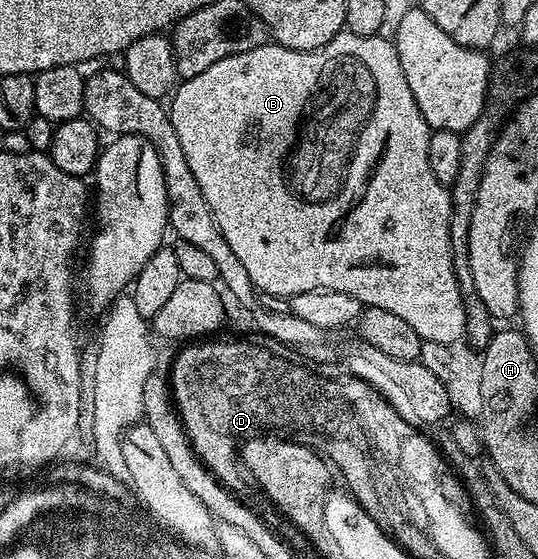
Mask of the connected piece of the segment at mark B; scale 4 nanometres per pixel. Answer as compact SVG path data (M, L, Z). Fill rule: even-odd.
M344 30L325 46L308 52L289 50L280 44L268 42L257 46L257 50L245 50L245 54L233 54L229 58L221 58L221 62L213 62L209 70L183 80L174 89L170 100L173 130L177 130L181 150L185 150L189 170L193 170L197 186L201 186L201 194L205 194L205 202L209 202L209 210L225 242L229 242L233 254L237 254L241 266L245 266L260 293L290 298L324 288L337 290L341 294L352 295L363 306L397 314L408 326L417 330L423 341L455 346L463 340L461 338L467 332L467 308L463 305L463 292L455 277L455 256L451 253L451 194L445 185L433 178L433 170L429 167L429 138L433 129L425 122L421 110L417 110L417 102L413 102L413 90L409 90L409 82L405 82L405 70L401 70L401 58L397 58L397 50L391 40L379 35L358 36ZM333 112L341 114L337 128L343 120L343 160L337 166L335 160L327 160L327 154L325 160L321 156L321 144L333 144L333 136L327 138L327 134L333 134Z

